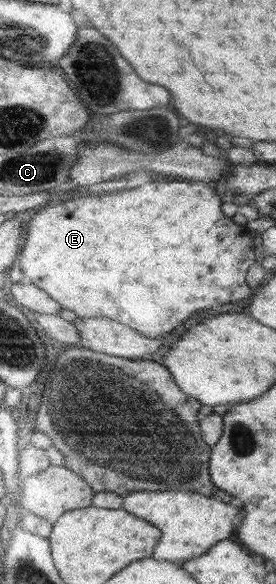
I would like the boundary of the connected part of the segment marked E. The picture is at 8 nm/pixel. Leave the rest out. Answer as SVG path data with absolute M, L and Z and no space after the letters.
M170 179L150 182L137 189L92 193L79 199L63 200L27 215L27 239L18 264L26 279L49 293L55 301L63 305L63 308L71 310L78 317L110 317L151 339L163 338L201 309L218 309L220 305L237 303L243 299L251 299L255 295L256 290L251 290L251 287L247 285L249 269L255 263L255 243L251 237L251 230L246 226L237 225L231 217L224 215L221 211L222 203L221 197L215 191L215 186L203 182L172 181Z

